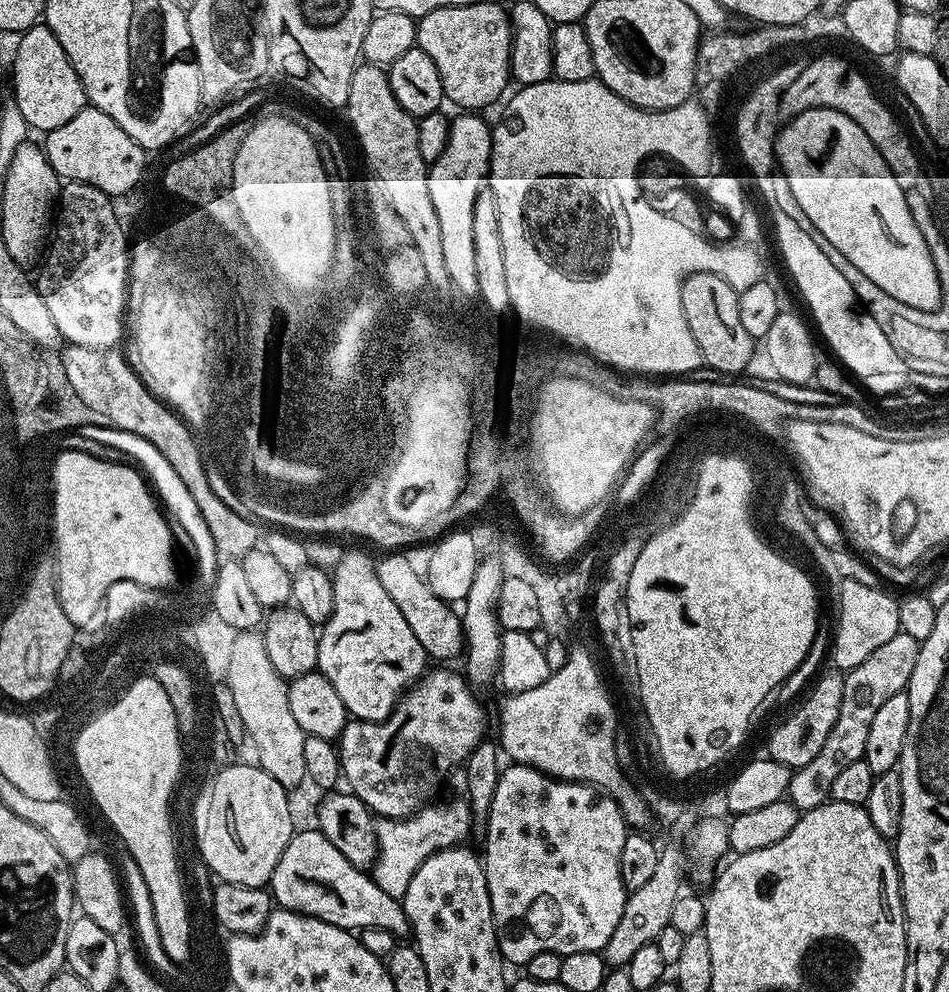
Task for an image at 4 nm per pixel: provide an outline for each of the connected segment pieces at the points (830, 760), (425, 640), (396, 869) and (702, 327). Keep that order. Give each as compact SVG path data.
M901 631L894 634L890 642L878 646L878 650L874 650L874 654L866 658L866 662L858 662L858 666L847 669L842 686L842 706L830 734L826 734L826 742L822 742L822 750L818 750L818 754L814 754L814 758L810 758L806 766L795 769L789 780L787 799L801 813L827 804L838 773L845 766L850 766L850 762L864 759L866 738L870 735L870 722L874 722L874 714L878 714L879 708L890 698L894 698L894 694L907 689L919 653L920 641Z
M384 554L381 560L375 561L378 582L382 582L386 594L394 598L394 606L402 610L402 618L410 630L414 630L414 638L422 642L422 650L428 652L429 657L436 662L448 662L451 656L459 657L466 645L464 642L464 622L459 611L456 612L449 601L438 598L434 590L428 585L427 579L418 569L412 565L408 556L396 556L400 554Z
M464 798L452 800L449 804L436 804L433 808L425 806L407 820L377 819L376 863L372 865L370 875L386 894L403 898L418 866L422 866L430 854L463 845L472 827L472 810Z
M695 272L687 276L682 286L682 314L690 334L700 351L701 361L716 372L740 372L749 367L754 355L754 341L742 327L738 314L739 291L722 278L709 272Z

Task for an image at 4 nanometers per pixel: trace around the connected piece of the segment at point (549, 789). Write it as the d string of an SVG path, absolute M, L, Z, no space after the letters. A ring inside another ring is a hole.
M512 762L500 773L500 781L494 790L494 802L490 802L486 827L488 829L484 832L482 863L486 874L486 886L490 894L492 920L496 923L496 941L500 947L501 957L509 965L526 966L530 958L534 958L534 954L543 952L557 952L562 957L579 952L603 953L606 942L610 942L610 934L614 934L614 926L618 926L618 918L622 918L622 910L626 906L629 894L629 889L625 888L622 882L620 867L622 866L622 846L626 846L630 828L624 823L624 815L620 813L615 800L591 784L581 784L574 780L557 780L528 764Z

